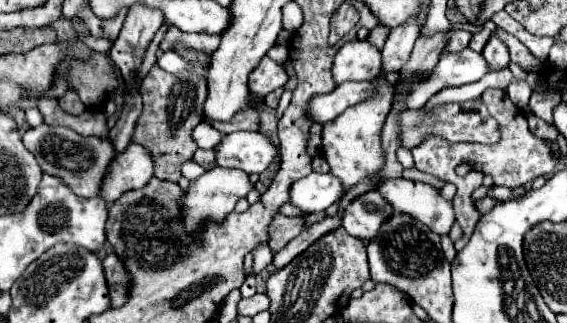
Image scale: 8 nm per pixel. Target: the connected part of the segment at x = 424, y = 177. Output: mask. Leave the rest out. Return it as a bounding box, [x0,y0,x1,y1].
[402,167,446,189]

